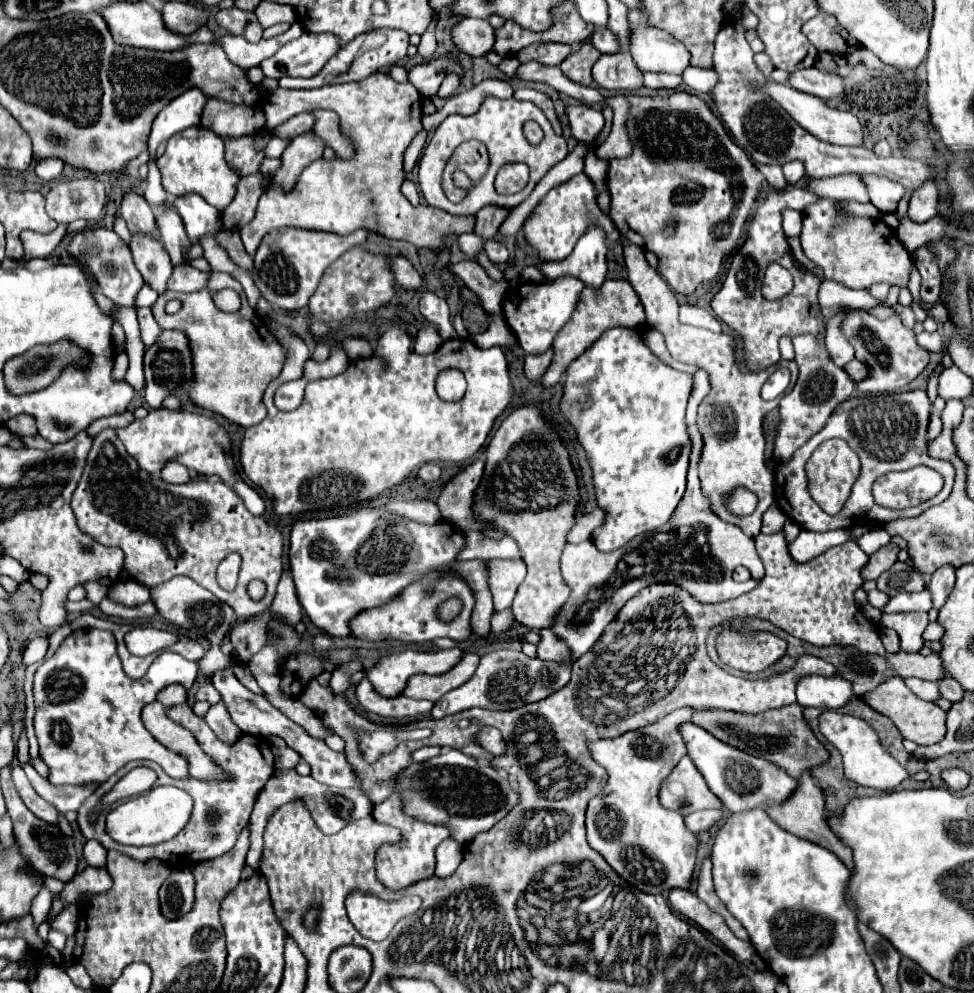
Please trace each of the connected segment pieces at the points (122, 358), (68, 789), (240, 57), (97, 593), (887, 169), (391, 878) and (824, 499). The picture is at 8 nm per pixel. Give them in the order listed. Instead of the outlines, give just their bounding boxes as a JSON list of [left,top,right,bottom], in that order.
[[114,352,128,378],[22,764,94,814],[218,34,280,68],[84,582,108,604],[710,22,934,190],[372,794,450,888],[805,438,860,514]]

